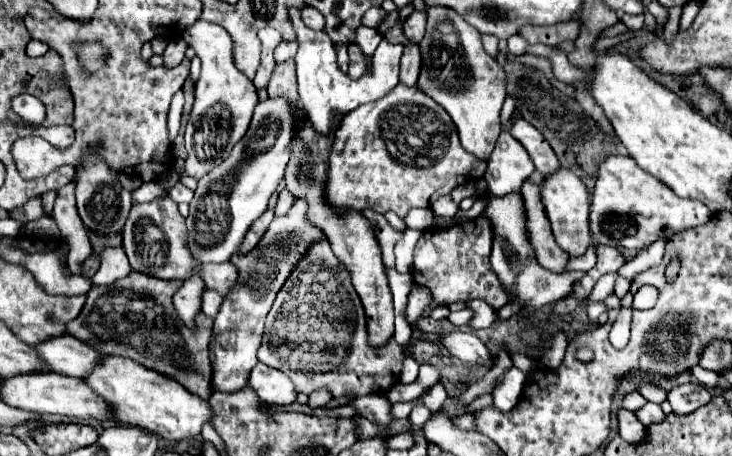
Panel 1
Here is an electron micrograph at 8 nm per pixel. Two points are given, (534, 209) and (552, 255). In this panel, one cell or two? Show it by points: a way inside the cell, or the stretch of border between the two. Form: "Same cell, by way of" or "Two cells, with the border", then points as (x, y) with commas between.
Same cell, by way of (541, 234)

